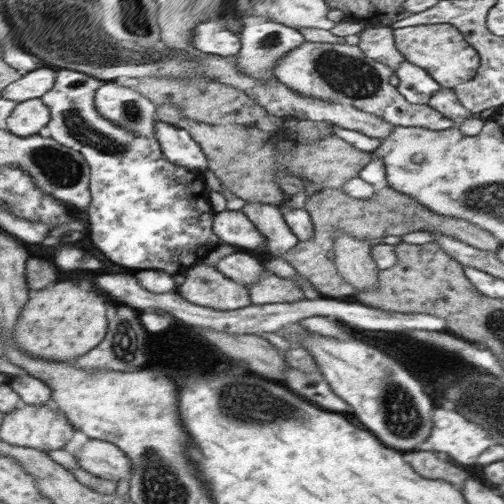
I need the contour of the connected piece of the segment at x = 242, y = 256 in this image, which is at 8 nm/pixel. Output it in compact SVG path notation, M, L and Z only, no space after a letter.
M234 252L217 260L214 268L222 276L246 287L262 280L264 266L261 266L248 252Z

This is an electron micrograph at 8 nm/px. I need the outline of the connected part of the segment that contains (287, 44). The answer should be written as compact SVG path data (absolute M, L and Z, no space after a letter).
M241 16L241 47L234 59L234 66L243 76L247 74L247 78L265 82L269 78L276 80L273 71L275 64L283 58L291 48L297 48L304 41L303 35L297 29L277 24L265 16Z

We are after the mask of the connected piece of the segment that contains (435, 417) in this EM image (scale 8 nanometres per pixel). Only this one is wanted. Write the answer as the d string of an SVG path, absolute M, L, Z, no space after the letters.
M437 408L431 414L433 426L427 438L435 452L445 452L451 460L469 466L473 460L491 445L493 438L482 426L467 422L455 410Z

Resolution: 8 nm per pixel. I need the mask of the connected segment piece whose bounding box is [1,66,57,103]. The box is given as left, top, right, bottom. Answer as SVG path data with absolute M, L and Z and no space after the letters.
M44 66L21 75L19 80L8 84L1 98L14 103L40 98L54 86L56 78L55 70L51 66Z

